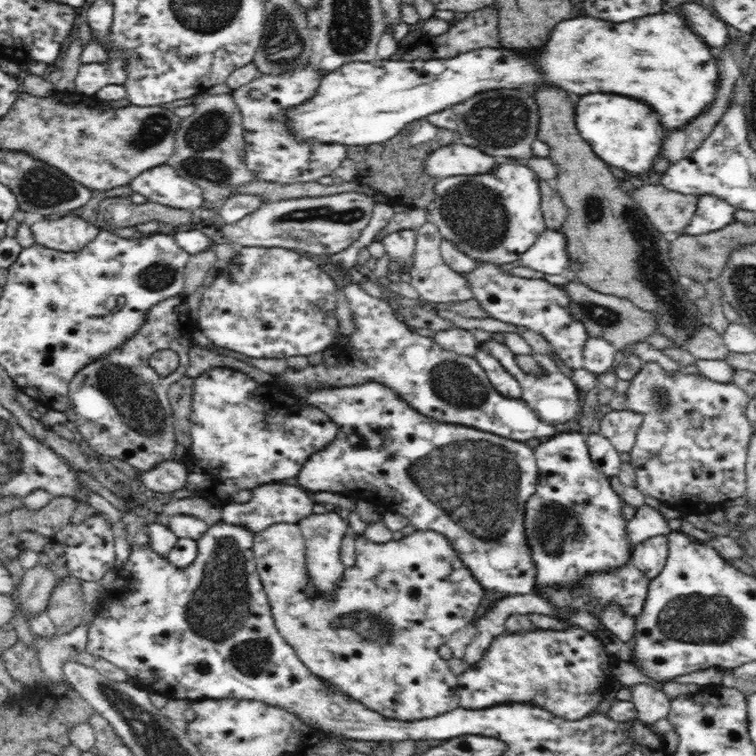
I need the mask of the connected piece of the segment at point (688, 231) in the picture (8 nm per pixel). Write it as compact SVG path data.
M712 194L700 195L697 198L697 210L692 218L690 224L685 229L684 233L674 234L674 237L678 235L703 235L710 232L716 232L722 230L726 226L729 226L734 221L734 212L737 208L734 208L732 204L727 203L726 200L720 199L720 197Z

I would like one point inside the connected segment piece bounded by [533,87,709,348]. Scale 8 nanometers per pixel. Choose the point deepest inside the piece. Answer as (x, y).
(612, 248)

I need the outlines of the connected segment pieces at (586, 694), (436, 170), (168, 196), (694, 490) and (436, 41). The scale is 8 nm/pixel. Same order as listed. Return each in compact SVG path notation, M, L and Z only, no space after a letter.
M570 625L569 630L538 629L526 634L507 634L498 636L490 648L484 652L476 667L458 675L458 695L460 707L468 710L489 708L500 704L532 704L566 720L580 720L593 712L602 702L602 690L606 685L618 682L612 675L616 660L607 654L605 646L598 637L586 633L584 629Z
M464 144L442 146L430 153L423 170L436 180L450 176L472 176L490 172L498 165L500 158L489 156Z
M168 164L150 168L127 185L132 192L142 194L148 201L172 208L197 212L205 198L202 189L180 176Z
M652 362L644 363L640 372L629 380L630 384L627 391L627 406L628 410L639 412L643 415L642 424L637 429L634 446L629 452L629 463L635 470L635 486L644 496L652 496L660 503L668 504L676 510L680 510L683 514L690 513L706 513L715 507L720 507L726 501L733 501L735 498L740 498L746 494L746 461L748 445L750 444L751 426L746 416L746 408L748 408L749 398L746 392L740 389L735 383L718 382L704 376L702 373L698 374L678 374L670 375L668 371L664 370L658 364Z
M494 6L484 7L468 13L464 19L454 23L443 34L438 36L423 35L412 46L401 50L394 58L405 61L449 59L450 57L470 52L470 50L501 46L498 32L498 13Z

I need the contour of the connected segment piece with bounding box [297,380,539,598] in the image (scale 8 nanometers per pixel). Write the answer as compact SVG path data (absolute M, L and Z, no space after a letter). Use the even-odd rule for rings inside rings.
M371 380L370 382L366 382L366 384L358 384L358 386L342 386L342 388L322 388L308 391L303 400L310 405L322 409L338 425L338 430L340 430L336 438L326 448L314 452L300 469L297 479L298 484L303 489L314 493L334 492L334 494L342 494L352 497L355 500L361 498L375 507L383 506L387 512L398 513L408 517L411 524L417 530L434 530L443 534L458 553L458 557L460 557L464 565L470 570L474 579L478 580L478 583L482 585L484 592L500 592L503 598L534 592L536 588L536 565L532 561L530 547L527 546L524 513L525 504L534 492L536 492L539 472L534 451L530 447L523 442L510 440L474 427L466 428L466 426L462 426L461 424L448 424L447 422L438 422L431 418L426 420L425 416L410 408L408 403L402 400L393 390L386 388L386 386L379 382L372 382Z

